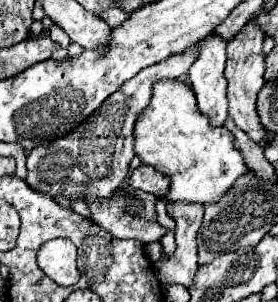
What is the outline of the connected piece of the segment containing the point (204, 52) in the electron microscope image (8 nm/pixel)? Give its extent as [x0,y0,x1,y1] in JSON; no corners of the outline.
[185,34,227,126]

